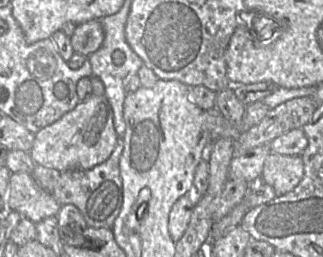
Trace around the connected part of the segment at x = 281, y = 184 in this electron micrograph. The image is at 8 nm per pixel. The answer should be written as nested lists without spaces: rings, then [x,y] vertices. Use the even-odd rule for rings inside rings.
[[[270,153],[265,159],[260,180],[271,186],[277,196],[292,191],[304,176],[301,156]]]

